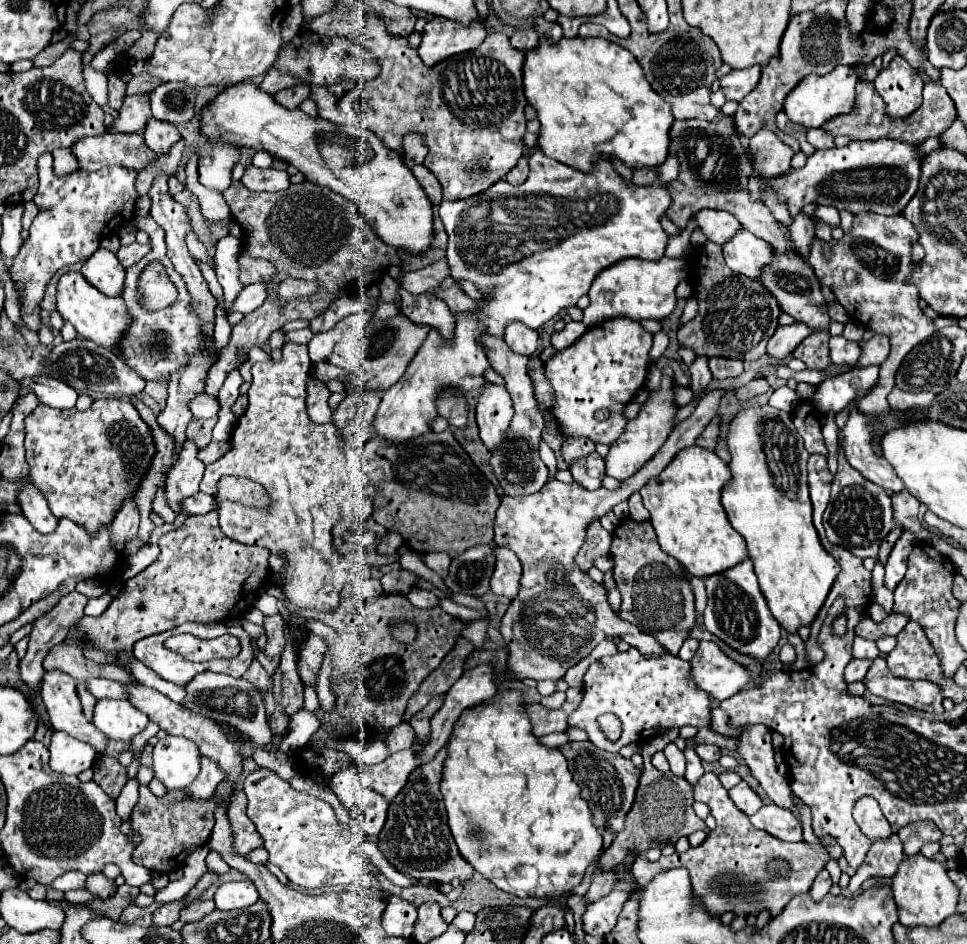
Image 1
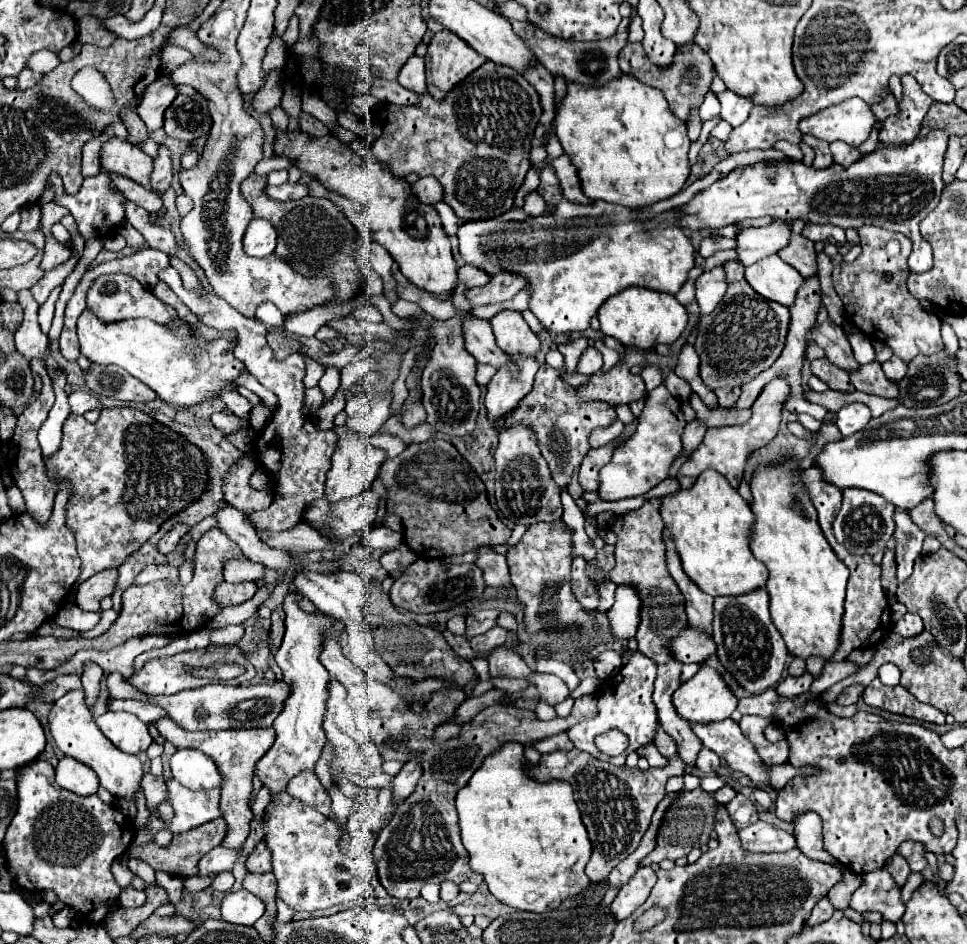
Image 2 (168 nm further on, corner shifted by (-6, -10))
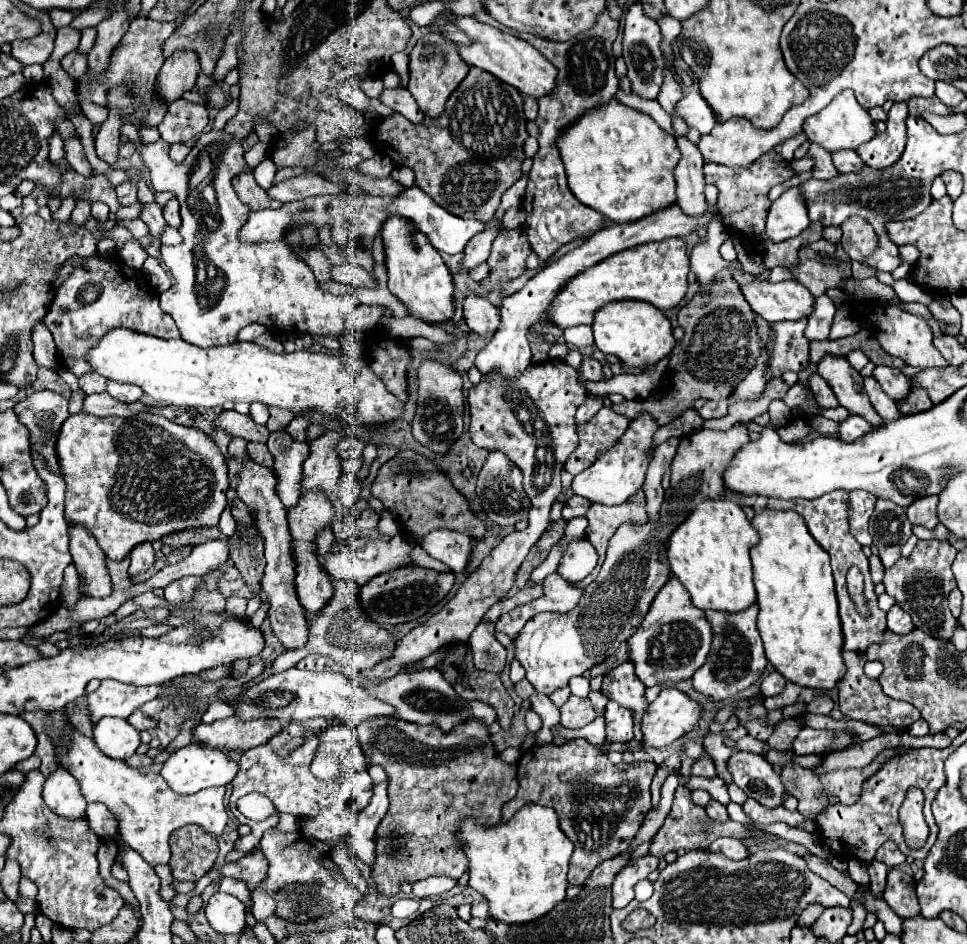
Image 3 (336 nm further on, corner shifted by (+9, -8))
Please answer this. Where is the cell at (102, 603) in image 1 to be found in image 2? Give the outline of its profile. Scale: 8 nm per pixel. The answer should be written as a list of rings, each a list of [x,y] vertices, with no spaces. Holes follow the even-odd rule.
[[[64,606],[56,618],[54,618],[60,626],[64,628],[72,628],[76,632],[86,632],[86,630],[92,630],[98,620],[100,620],[100,612],[84,612],[80,610],[78,606]]]

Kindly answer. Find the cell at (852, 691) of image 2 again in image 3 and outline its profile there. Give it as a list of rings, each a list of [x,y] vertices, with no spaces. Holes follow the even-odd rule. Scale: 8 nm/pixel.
[[[827,694],[815,696],[815,698],[807,704],[807,712],[813,712],[813,714],[829,714],[831,710],[833,710],[833,698],[827,696]]]

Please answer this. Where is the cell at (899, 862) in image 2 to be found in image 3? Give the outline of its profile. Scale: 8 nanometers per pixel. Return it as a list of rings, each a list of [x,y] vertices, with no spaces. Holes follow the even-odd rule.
[[[889,870],[883,900],[901,918],[909,918],[913,914],[919,914],[919,902],[917,902],[917,894],[915,894],[915,880],[909,874],[901,872],[901,870]]]

